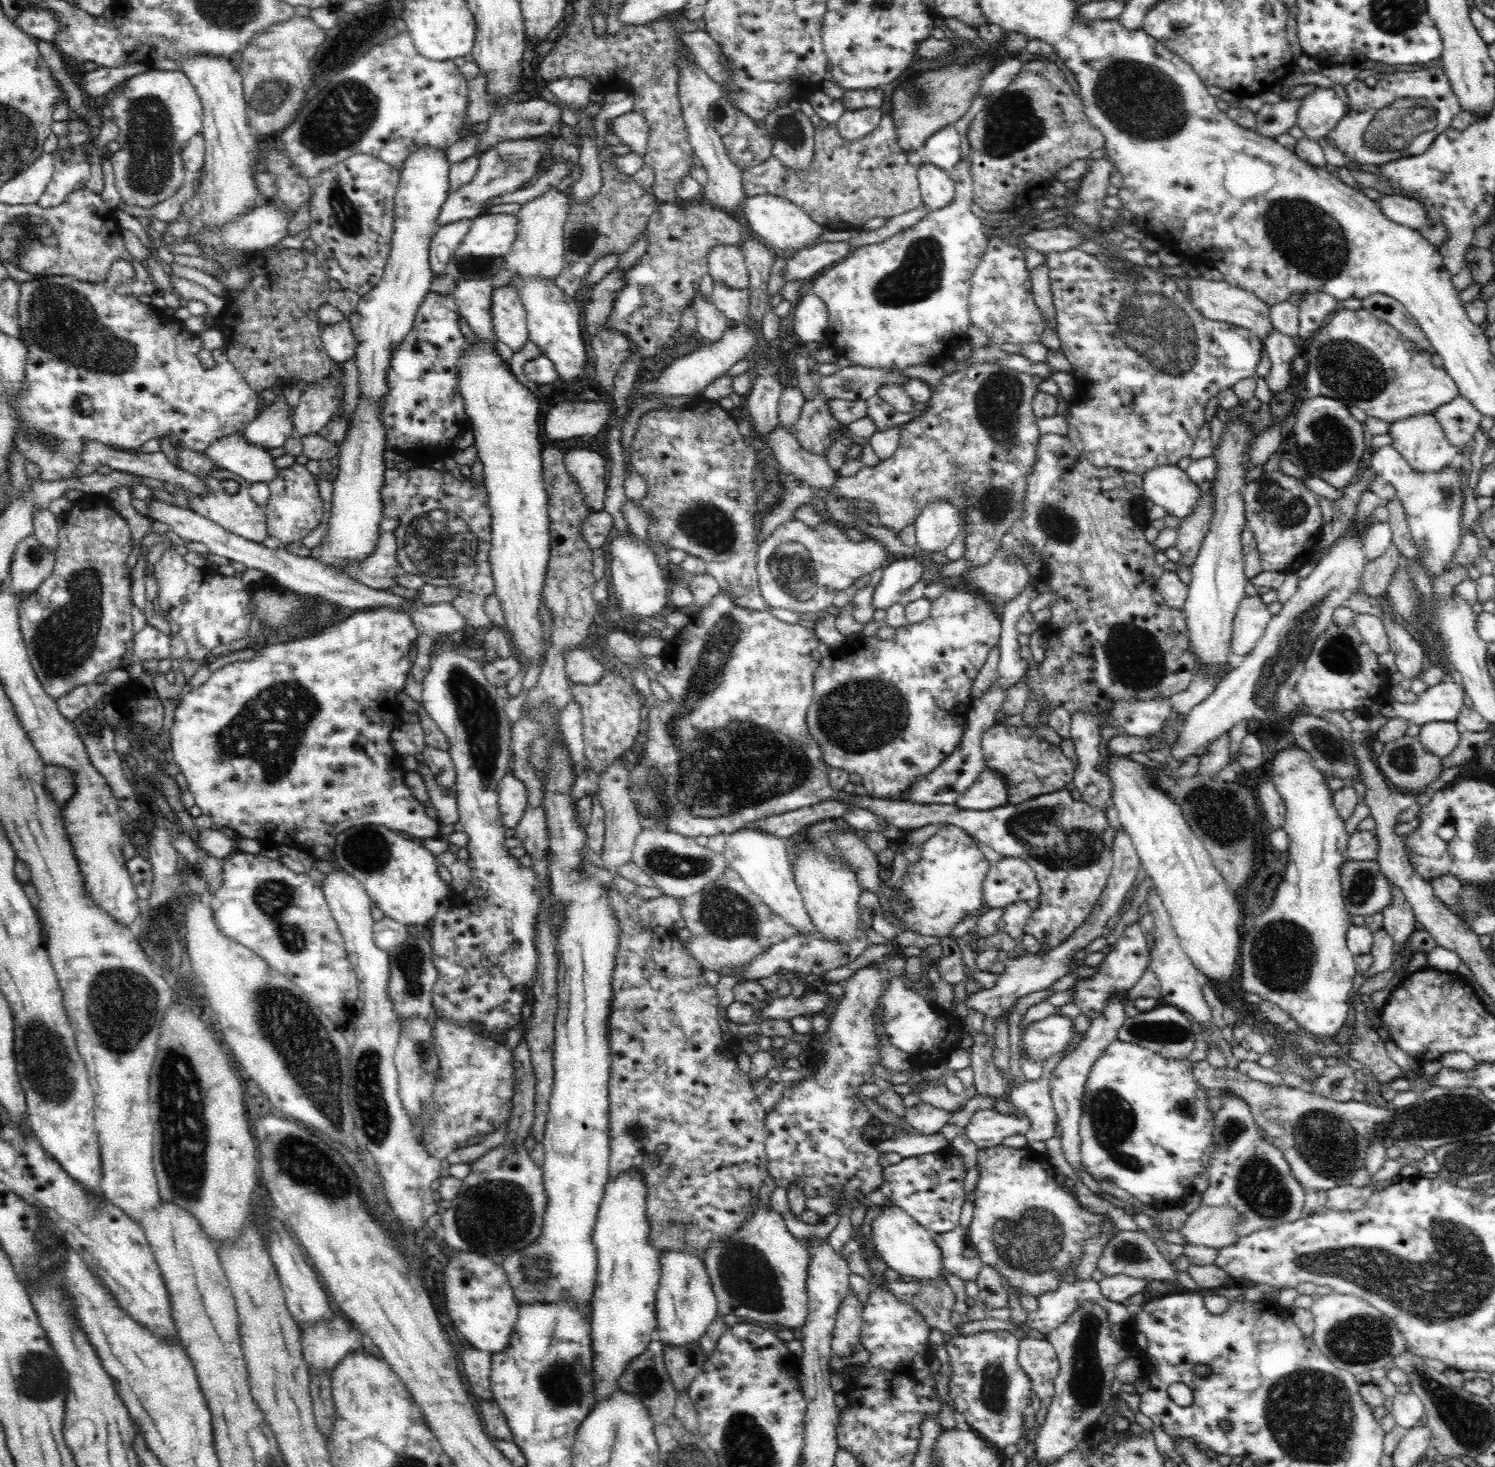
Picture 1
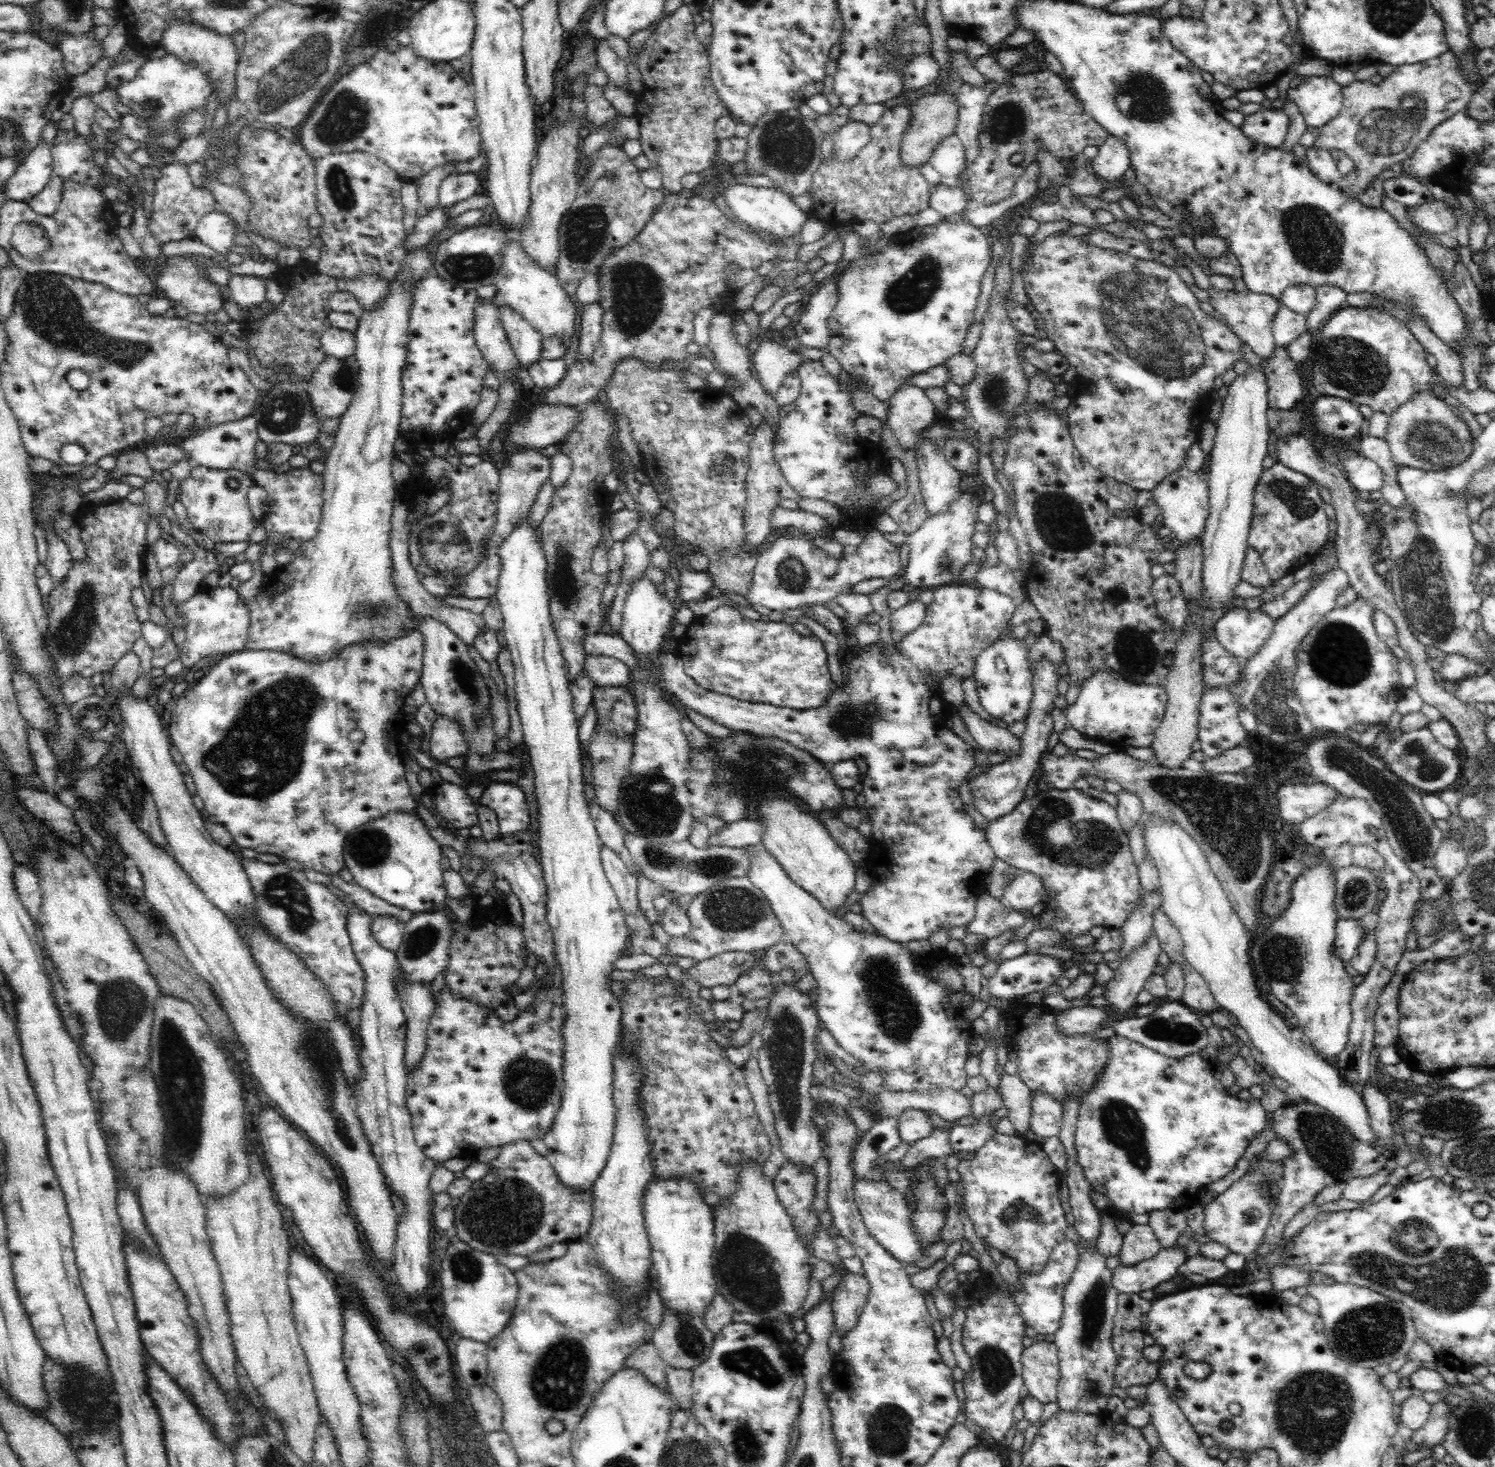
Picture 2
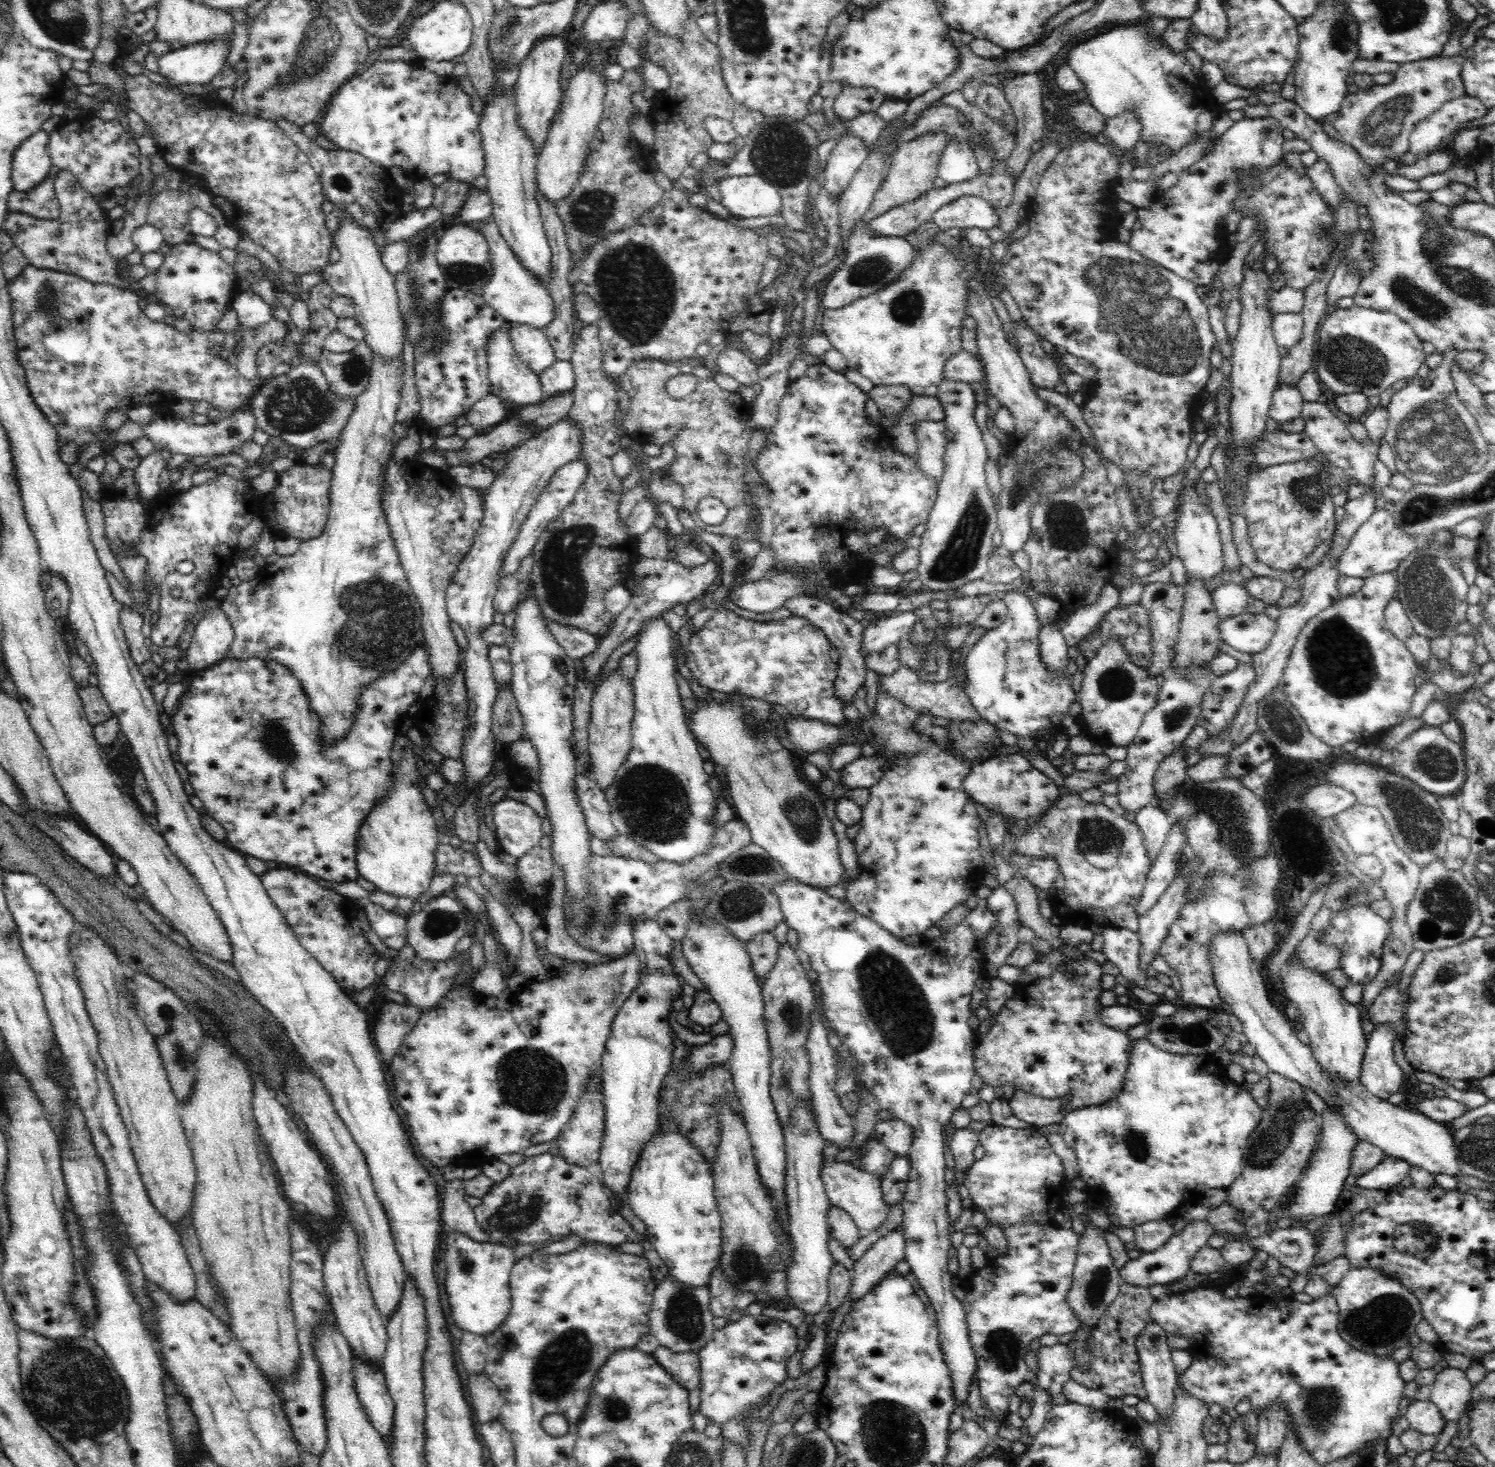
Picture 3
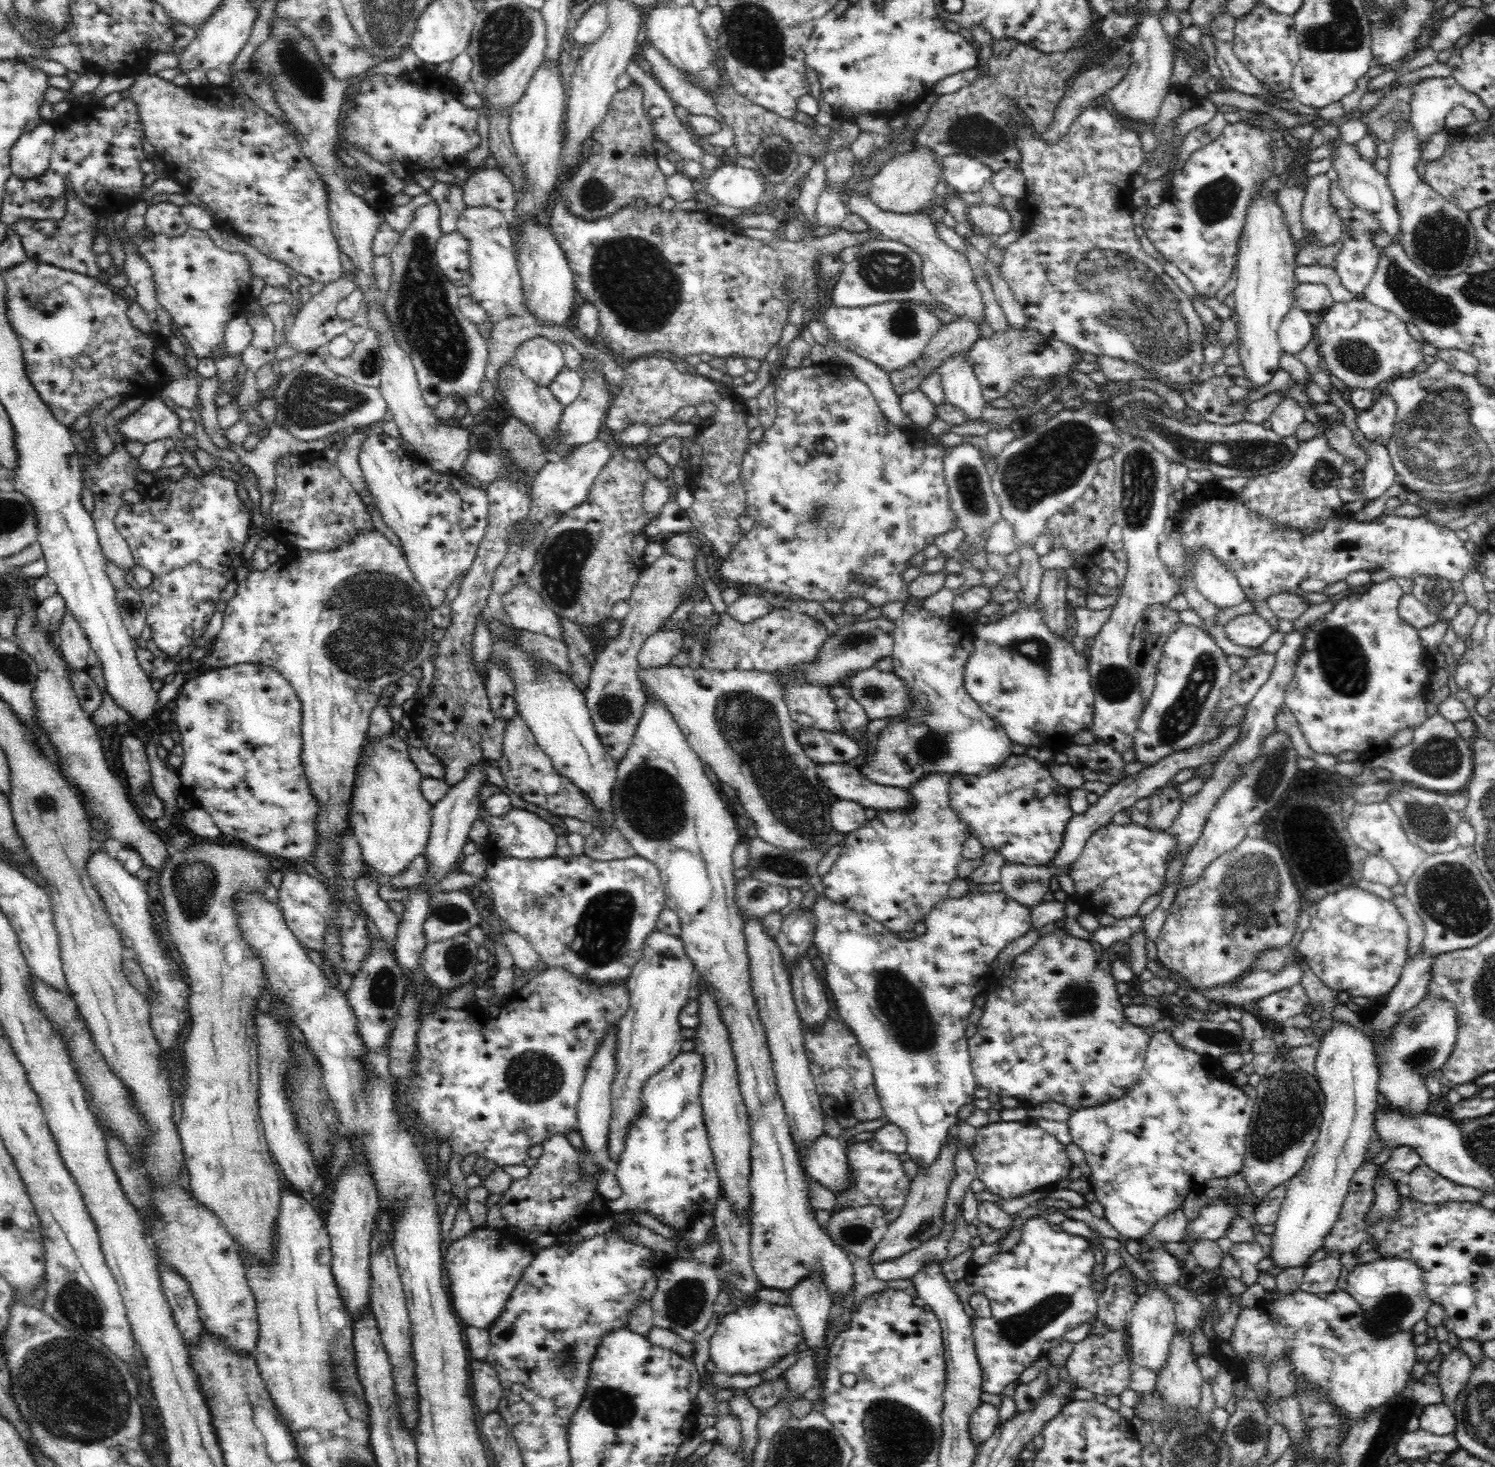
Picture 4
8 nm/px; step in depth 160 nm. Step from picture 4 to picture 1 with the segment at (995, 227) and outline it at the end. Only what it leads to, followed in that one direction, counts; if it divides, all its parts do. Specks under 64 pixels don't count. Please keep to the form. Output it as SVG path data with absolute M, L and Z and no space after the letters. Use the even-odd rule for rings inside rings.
M926 162L917 167L917 182L923 204L930 211L940 211L955 195L955 183L948 172L932 163Z

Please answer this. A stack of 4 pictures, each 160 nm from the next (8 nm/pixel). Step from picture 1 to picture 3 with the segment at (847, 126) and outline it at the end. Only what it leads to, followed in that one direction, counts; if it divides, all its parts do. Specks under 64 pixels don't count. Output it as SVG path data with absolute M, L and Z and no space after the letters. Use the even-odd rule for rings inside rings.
M848 132L839 136L834 148L832 148L826 164L826 190L837 202L842 191L849 186L854 174L862 167L869 152L864 141Z

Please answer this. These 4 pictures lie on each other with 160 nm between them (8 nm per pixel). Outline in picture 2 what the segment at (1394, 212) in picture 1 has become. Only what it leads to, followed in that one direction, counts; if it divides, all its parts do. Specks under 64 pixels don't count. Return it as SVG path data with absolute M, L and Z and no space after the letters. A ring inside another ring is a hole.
M1440 200L1406 207L1406 215L1415 226L1432 234L1452 233L1456 228L1452 210Z

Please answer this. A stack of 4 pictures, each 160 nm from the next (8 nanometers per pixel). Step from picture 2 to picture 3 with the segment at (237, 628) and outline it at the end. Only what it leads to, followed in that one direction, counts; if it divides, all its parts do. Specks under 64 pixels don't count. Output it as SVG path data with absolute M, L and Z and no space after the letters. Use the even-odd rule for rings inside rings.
M220 601L214 607L205 607L202 615L196 615L195 623L192 642L183 659L191 670L203 671L227 658L235 632Z

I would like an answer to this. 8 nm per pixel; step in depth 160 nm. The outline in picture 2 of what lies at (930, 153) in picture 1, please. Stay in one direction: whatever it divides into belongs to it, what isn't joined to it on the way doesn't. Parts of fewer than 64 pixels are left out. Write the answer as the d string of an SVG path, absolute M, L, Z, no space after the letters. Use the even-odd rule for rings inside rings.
M956 133L940 141L928 161L942 176L942 180L954 183L965 168L964 147Z

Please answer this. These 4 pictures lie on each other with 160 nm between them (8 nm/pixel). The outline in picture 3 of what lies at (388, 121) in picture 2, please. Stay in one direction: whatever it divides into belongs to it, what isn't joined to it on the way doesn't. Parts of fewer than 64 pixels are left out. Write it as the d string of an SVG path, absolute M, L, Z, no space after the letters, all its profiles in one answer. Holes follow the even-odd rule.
M378 60L370 68L366 66L364 71L350 78L343 86L340 86L316 122L318 135L322 135L322 138L326 138L326 140L332 142L336 146L335 149L359 152L368 157L372 162L380 164L386 170L399 167L404 171L406 177L412 181L418 182L422 179L430 179L432 176L436 176L436 174L444 174L448 178L455 179L456 181L472 184L478 177L483 176L483 169L485 168L482 137L480 137L480 131L478 130L479 118L480 116L473 110L470 96L458 87L457 82L453 80L452 76L438 76L438 74L430 72L420 62L412 60L388 62L386 60Z

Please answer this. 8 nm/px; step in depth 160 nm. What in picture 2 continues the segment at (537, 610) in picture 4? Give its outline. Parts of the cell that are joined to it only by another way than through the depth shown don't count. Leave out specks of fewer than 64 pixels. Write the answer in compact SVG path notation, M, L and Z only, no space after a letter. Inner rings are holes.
M964 583L938 587L933 592L933 601L927 606L925 619L916 630L904 634L900 643L892 647L876 642L864 646L860 654L851 649L853 658L846 664L847 670L842 671L841 685L832 686L828 696L824 696L824 704L804 711L741 701L706 690L686 675L682 660L674 652L659 653L648 665L640 663L621 635L609 634L607 630L583 640L586 654L616 658L624 662L630 672L634 669L644 671L648 679L668 693L678 705L688 706L726 728L747 730L760 736L777 736L796 748L810 752L825 765L864 759L867 765L864 776L865 808L870 812L873 832L869 839L872 849L866 870L874 884L859 900L861 913L874 930L891 941L907 944L910 940L927 939L942 927L948 930L966 927L974 918L976 901L987 890L985 878L996 859L995 854L984 833L964 811L964 803L957 792L960 782L975 767L973 749L946 727L945 720L952 710L934 714L930 711L930 700L937 698L944 702L941 684L946 677L958 677L962 682L972 678L976 658L998 640L1015 607L1008 596L986 587L970 588Z

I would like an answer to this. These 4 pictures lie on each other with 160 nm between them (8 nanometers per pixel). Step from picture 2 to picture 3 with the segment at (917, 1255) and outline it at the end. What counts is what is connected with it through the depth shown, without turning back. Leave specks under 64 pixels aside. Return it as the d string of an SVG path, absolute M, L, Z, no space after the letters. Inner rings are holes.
M832 1158L823 1162L821 1179L829 1201L853 1218L858 1227L859 1237L868 1236L887 1221L892 1206L883 1199L881 1180L877 1176L864 1172L855 1163L839 1163Z

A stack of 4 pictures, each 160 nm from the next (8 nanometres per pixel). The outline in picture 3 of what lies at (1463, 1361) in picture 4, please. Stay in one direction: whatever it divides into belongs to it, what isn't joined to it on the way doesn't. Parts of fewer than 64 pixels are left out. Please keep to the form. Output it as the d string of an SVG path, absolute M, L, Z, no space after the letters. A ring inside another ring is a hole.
M1447 1366L1436 1373L1429 1400L1438 1407L1444 1421L1456 1422L1470 1398L1472 1387L1464 1371Z

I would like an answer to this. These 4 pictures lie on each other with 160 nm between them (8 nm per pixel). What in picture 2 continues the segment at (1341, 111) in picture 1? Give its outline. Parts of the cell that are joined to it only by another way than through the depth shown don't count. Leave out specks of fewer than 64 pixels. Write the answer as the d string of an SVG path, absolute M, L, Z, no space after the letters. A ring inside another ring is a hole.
M1312 76L1298 88L1289 87L1286 95L1298 107L1306 127L1322 128L1340 114L1343 106L1341 90L1332 77Z

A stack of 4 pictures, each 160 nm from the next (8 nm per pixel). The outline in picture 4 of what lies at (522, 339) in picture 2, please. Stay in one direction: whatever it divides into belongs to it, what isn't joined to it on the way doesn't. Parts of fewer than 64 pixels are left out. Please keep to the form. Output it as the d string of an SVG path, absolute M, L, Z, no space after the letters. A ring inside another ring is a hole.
M534 336L519 344L515 350L515 362L530 380L546 387L565 365L558 344L543 336Z

